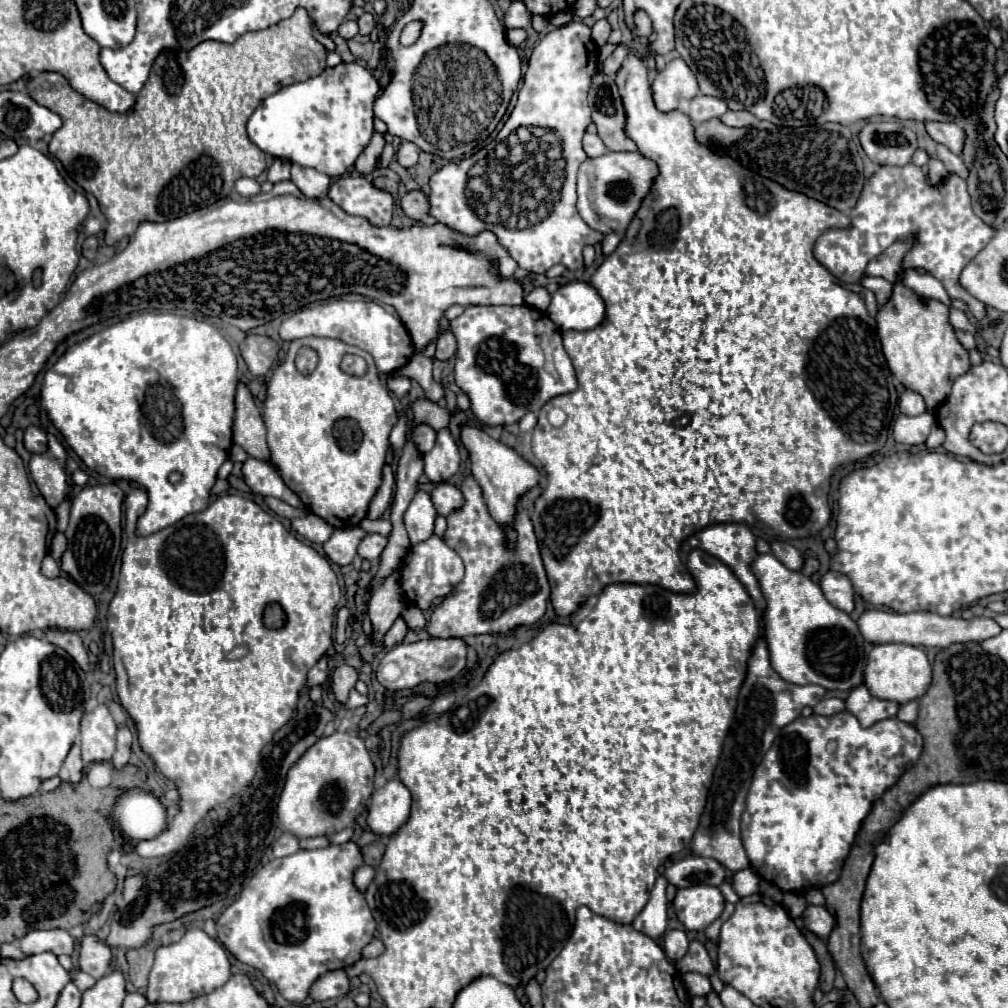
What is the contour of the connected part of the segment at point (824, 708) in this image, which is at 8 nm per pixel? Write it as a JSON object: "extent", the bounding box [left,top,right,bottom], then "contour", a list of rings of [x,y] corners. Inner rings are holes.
{"extent":[814,698,846,714],"contour":[[[822,698],[818,702],[818,706],[814,706],[816,714],[834,714],[834,712],[842,712],[846,708],[844,700],[840,698]]]}

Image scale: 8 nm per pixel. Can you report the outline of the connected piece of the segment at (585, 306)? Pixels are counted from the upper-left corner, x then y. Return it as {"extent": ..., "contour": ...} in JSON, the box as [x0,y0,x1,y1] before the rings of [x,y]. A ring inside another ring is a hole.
{"extent":[546,282,604,330],"contour":[[[570,282],[552,294],[546,316],[560,330],[592,330],[604,318],[604,302],[586,282]]]}

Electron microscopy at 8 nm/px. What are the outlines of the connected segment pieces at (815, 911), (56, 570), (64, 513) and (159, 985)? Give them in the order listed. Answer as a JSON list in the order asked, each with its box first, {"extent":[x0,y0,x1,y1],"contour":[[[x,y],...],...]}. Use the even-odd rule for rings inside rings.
[{"extent":[802,904,834,940],"contour":[[[808,904],[806,910],[802,912],[802,920],[810,932],[814,932],[816,936],[820,936],[824,940],[830,936],[832,928],[834,928],[834,918],[830,916],[830,912],[824,906]]]},{"extent":[42,554,60,578],"contour":[[[50,554],[42,560],[42,574],[46,574],[48,578],[56,578],[56,576],[60,576],[60,566],[56,564],[56,560],[54,560]]]},{"extent":[56,500,70,532],"contour":[[[64,500],[58,508],[56,508],[56,516],[58,516],[58,532],[64,532],[68,526],[68,512],[70,512],[70,502]]]},{"extent":[146,928,232,1002],"contour":[[[190,928],[180,942],[156,950],[146,998],[148,1002],[188,1002],[224,986],[232,976],[230,968],[226,948],[210,938],[202,928]]]}]

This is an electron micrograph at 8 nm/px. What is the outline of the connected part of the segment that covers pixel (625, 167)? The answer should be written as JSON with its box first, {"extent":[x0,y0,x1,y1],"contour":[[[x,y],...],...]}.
{"extent":[578,152,656,236],"contour":[[[606,152],[598,158],[586,158],[578,170],[578,212],[582,220],[604,236],[610,232],[624,234],[656,174],[656,164],[638,152]]]}

